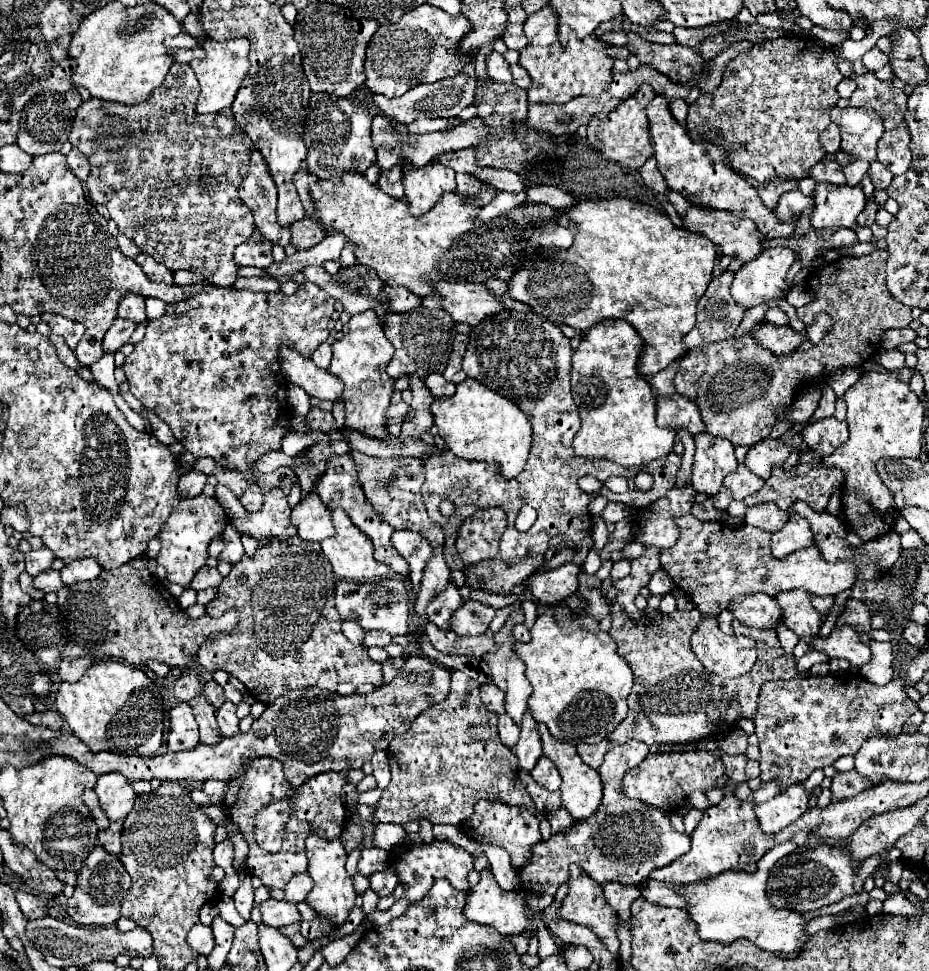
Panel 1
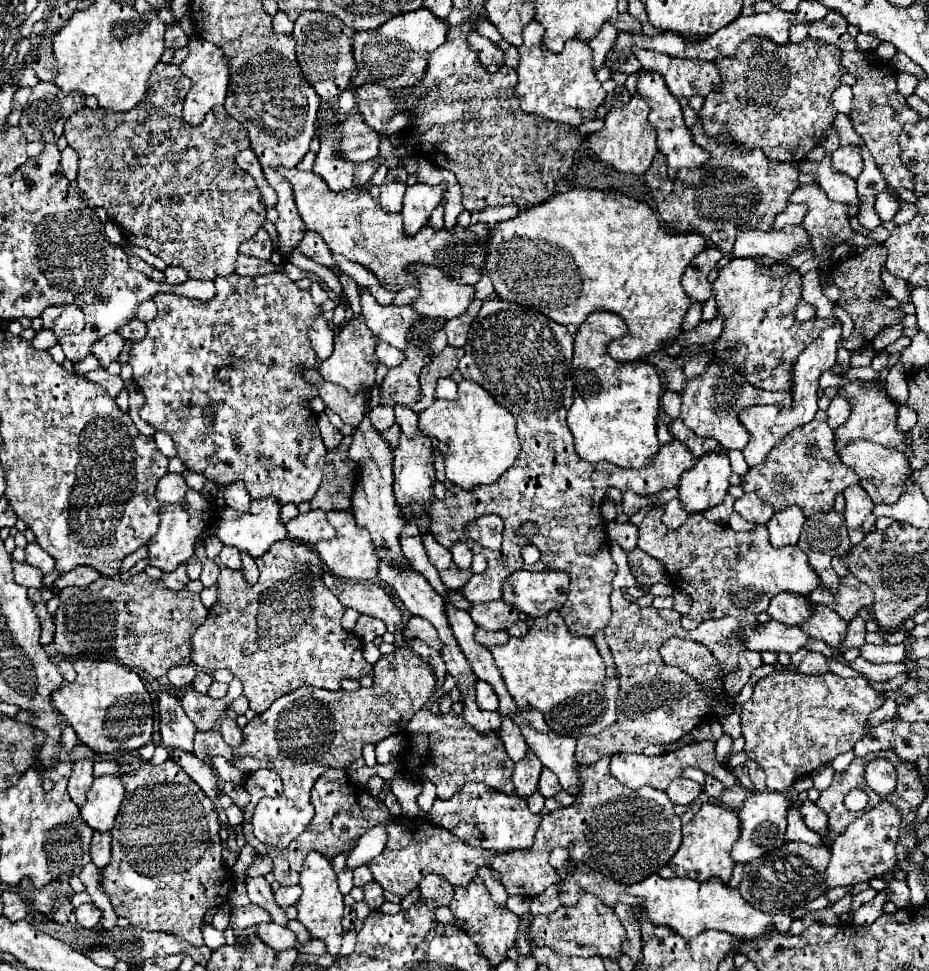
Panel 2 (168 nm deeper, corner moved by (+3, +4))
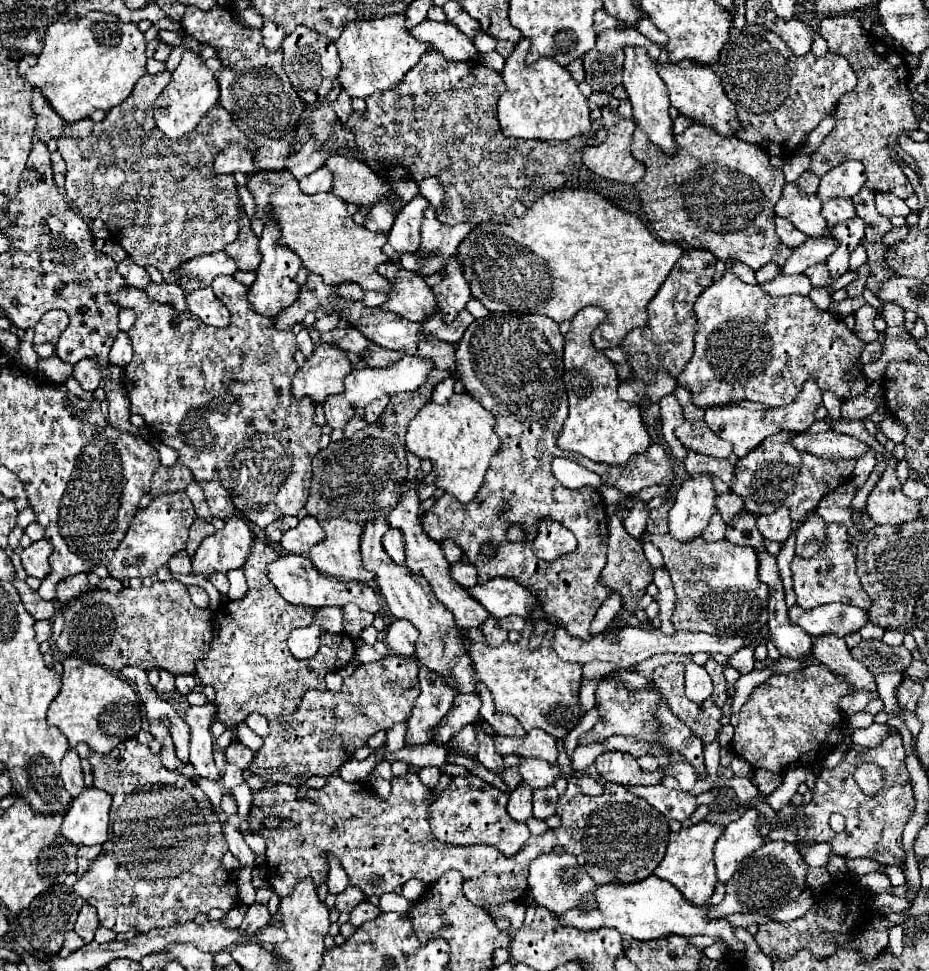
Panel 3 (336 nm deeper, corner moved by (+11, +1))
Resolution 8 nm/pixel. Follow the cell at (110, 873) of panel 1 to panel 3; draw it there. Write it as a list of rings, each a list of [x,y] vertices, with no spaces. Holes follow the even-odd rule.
[[[83,906],[79,916],[77,916],[77,922],[75,922],[75,932],[85,940],[85,942],[91,942],[93,940],[93,934],[99,926],[99,920],[97,920],[97,912],[89,906]]]

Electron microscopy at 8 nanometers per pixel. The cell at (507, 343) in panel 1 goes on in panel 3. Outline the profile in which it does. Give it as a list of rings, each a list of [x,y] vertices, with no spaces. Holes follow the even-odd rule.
[[[503,312],[503,314],[491,314],[483,320],[473,320],[469,328],[465,330],[463,338],[459,340],[459,348],[455,352],[455,370],[459,374],[459,380],[463,382],[465,390],[483,406],[487,408],[495,418],[497,418],[497,436],[501,438],[501,450],[495,454],[491,460],[489,472],[485,476],[485,482],[473,502],[461,504],[457,498],[451,494],[443,494],[437,504],[425,514],[423,518],[423,530],[425,534],[435,540],[455,540],[467,560],[477,566],[479,582],[489,582],[491,578],[503,576],[503,578],[513,578],[521,586],[533,590],[539,594],[541,606],[545,610],[545,616],[551,622],[557,622],[557,626],[565,628],[569,636],[577,636],[581,640],[587,640],[591,636],[591,622],[603,604],[603,600],[611,594],[607,586],[601,584],[601,570],[605,568],[607,562],[607,518],[605,518],[605,504],[599,496],[597,490],[593,488],[565,488],[551,472],[551,460],[557,456],[575,460],[577,464],[585,466],[591,472],[597,472],[603,480],[605,486],[617,488],[623,494],[635,494],[647,486],[669,486],[673,488],[675,482],[675,462],[673,456],[665,452],[661,444],[651,444],[647,452],[635,454],[625,466],[612,466],[595,462],[595,464],[585,464],[587,460],[579,454],[563,452],[557,446],[557,438],[563,430],[563,422],[567,418],[567,394],[563,386],[563,336],[559,332],[559,324],[549,320],[547,316],[535,316],[535,314],[517,314],[517,312]],[[537,518],[553,518],[561,522],[565,528],[569,528],[575,538],[577,538],[577,548],[575,552],[570,552],[555,562],[545,562],[533,554],[533,538],[537,536]],[[511,524],[521,524],[525,526],[527,540],[523,544],[511,544],[505,540],[507,528]],[[483,546],[497,546],[493,556],[485,556],[481,552]]]

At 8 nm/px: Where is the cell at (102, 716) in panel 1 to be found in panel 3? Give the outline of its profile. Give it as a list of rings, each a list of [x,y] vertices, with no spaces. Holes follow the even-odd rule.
[[[65,658],[63,668],[61,694],[57,694],[57,698],[51,702],[47,710],[47,722],[61,728],[69,740],[69,748],[75,748],[79,742],[87,742],[93,752],[109,754],[117,744],[139,734],[141,708],[129,682],[83,658]]]

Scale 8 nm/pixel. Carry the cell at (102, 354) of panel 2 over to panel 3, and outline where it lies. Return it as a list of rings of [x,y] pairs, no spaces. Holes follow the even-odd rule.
[[[87,358],[87,360],[81,360],[75,370],[73,370],[73,378],[83,386],[83,390],[89,390],[93,392],[97,386],[103,384],[103,378],[101,378],[101,364],[97,358]]]

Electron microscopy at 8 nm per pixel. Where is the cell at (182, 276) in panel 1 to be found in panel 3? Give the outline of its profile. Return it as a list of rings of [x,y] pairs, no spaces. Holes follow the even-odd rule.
[[[151,282],[145,292],[149,294],[149,298],[157,300],[157,302],[163,302],[163,304],[171,304],[177,312],[187,312],[187,304],[185,304],[185,294],[179,290],[177,284],[167,284],[167,282],[161,282],[161,284],[155,284]]]

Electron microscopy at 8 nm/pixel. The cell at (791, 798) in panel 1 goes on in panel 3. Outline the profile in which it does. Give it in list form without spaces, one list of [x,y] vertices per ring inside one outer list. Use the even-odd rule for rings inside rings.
[[[747,808],[739,820],[733,820],[725,834],[715,844],[715,866],[719,882],[727,882],[733,876],[737,864],[753,854],[757,846],[765,844],[765,836],[757,828],[757,820],[761,814],[755,808]]]

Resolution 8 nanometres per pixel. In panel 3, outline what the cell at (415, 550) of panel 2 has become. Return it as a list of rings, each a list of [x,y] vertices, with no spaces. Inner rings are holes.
[[[389,528],[383,536],[383,548],[387,550],[387,554],[391,556],[391,560],[399,566],[405,564],[405,538],[401,534],[401,530],[397,528]]]

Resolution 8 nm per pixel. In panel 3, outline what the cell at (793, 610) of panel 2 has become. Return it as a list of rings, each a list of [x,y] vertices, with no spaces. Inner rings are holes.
[[[825,604],[813,610],[803,610],[801,606],[789,608],[789,620],[801,626],[809,636],[823,636],[823,634],[837,634],[845,638],[847,634],[859,630],[865,620],[867,612],[847,604]]]

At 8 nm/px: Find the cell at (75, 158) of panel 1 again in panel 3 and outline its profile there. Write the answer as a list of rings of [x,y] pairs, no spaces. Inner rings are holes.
[[[53,152],[51,154],[51,162],[53,162],[53,178],[55,178],[57,186],[63,188],[63,182],[65,182],[65,162],[63,162],[61,154]]]

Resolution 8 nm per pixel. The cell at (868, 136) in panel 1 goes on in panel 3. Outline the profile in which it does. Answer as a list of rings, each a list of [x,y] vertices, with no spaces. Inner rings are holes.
[[[857,160],[843,162],[841,166],[835,166],[831,172],[827,172],[821,178],[817,196],[821,200],[833,198],[833,196],[855,196],[861,186],[865,184],[865,168]]]

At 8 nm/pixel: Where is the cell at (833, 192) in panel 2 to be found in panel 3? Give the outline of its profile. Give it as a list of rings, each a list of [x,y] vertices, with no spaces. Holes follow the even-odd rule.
[[[831,198],[823,202],[821,214],[827,218],[827,226],[833,228],[843,220],[855,218],[855,204],[851,198]]]

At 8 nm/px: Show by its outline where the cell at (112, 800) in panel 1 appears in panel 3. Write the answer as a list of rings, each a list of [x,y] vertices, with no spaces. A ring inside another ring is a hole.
[[[95,786],[85,788],[83,794],[73,800],[61,824],[61,834],[73,844],[93,846],[107,842],[111,794],[97,790]]]

